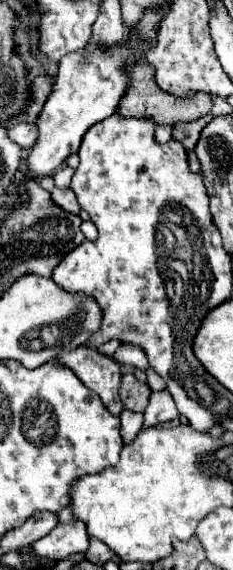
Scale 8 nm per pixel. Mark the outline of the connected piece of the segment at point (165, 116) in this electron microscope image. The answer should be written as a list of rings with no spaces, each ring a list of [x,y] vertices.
[[[145,63],[131,65],[127,69],[127,75],[129,75],[129,89],[125,91],[125,97],[121,97],[121,101],[117,105],[117,115],[121,115],[121,117],[151,119],[155,125],[173,125],[179,121],[199,119],[211,111],[211,97],[205,93],[197,93],[195,97],[181,99],[181,97],[173,97],[173,95],[161,91],[157,87],[157,83],[153,81],[153,69],[149,69],[149,65],[145,65]]]

